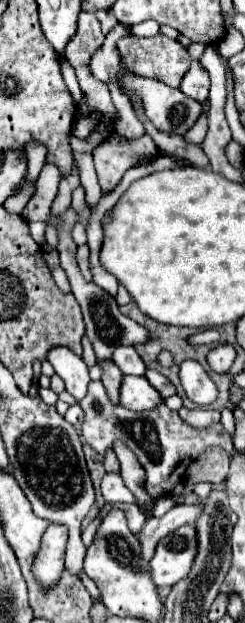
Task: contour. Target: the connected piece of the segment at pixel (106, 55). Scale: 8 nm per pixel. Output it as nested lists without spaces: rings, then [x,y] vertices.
[[[120,24],[120,28],[114,28],[102,48],[90,58],[90,72],[92,76],[96,76],[96,79],[108,83],[110,78],[116,78],[118,74],[118,50],[116,50],[116,40],[126,36],[128,34],[128,28]]]

